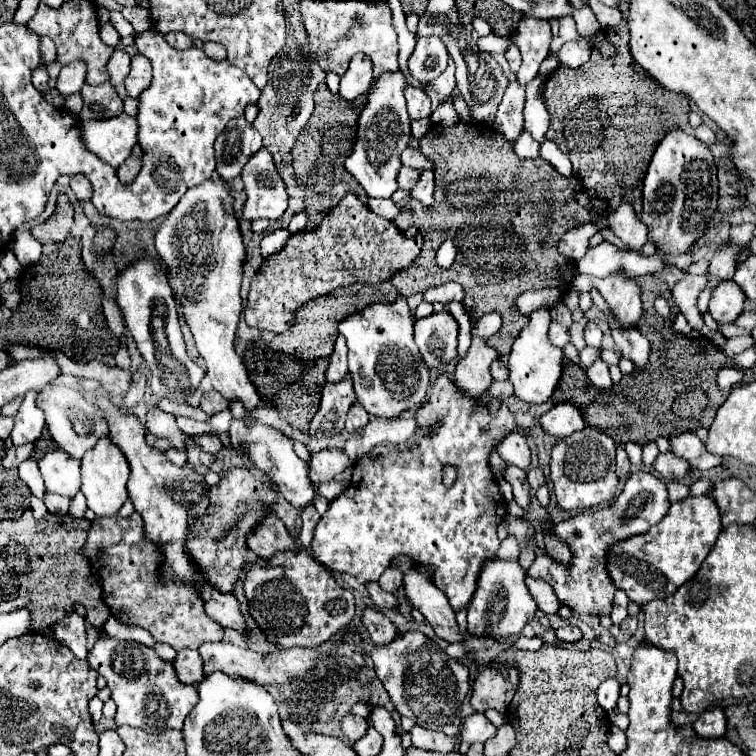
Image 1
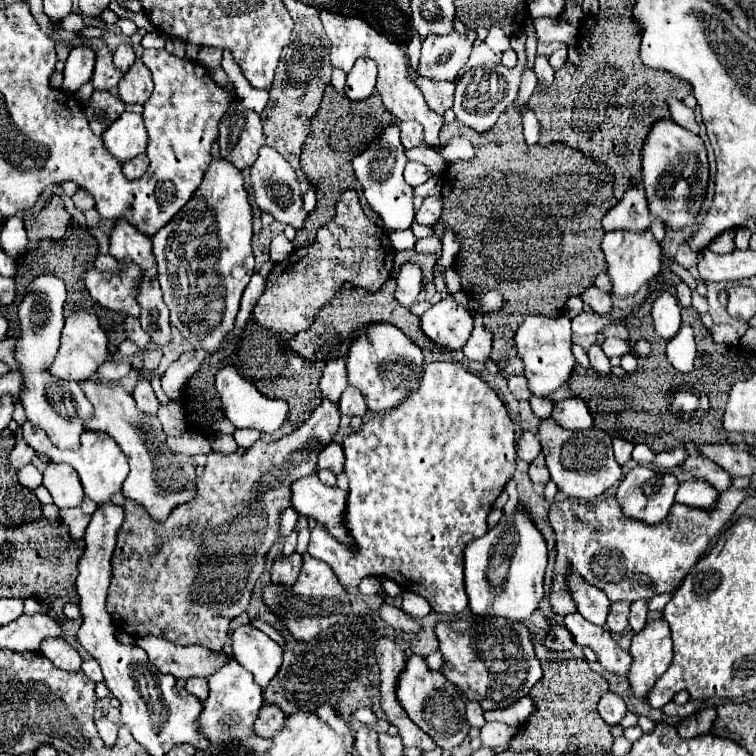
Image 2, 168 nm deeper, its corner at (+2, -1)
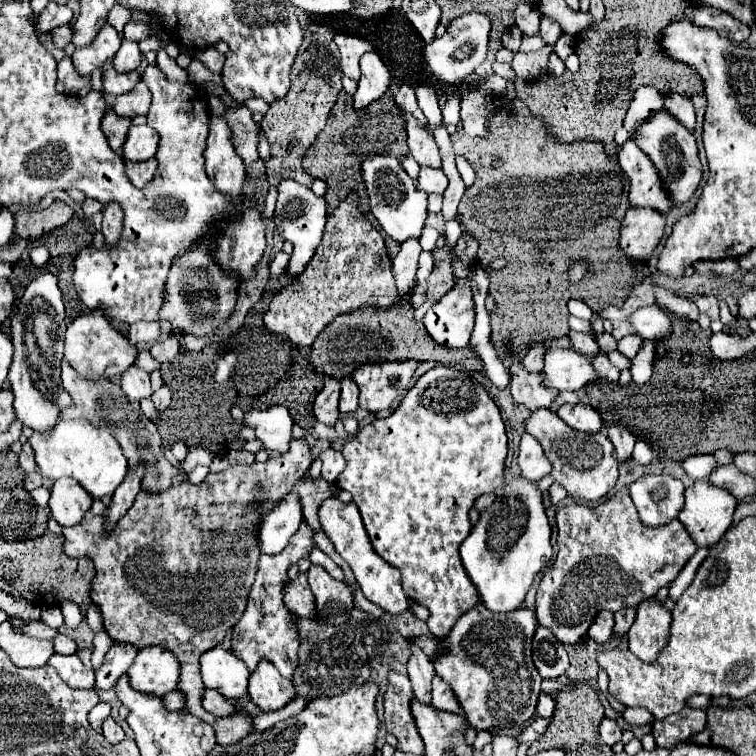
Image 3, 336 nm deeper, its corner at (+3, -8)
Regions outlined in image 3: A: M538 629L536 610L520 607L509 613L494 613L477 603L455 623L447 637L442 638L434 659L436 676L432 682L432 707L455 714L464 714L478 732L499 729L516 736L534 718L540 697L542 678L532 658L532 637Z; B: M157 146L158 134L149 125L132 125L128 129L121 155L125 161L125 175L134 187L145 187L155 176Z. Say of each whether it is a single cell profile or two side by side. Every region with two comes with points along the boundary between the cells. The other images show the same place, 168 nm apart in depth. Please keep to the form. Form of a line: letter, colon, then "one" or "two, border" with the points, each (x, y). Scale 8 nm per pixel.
A: two, border (436, 676), (449, 685), (463, 712)
B: two, border (153, 158), (139, 161), (125, 162)

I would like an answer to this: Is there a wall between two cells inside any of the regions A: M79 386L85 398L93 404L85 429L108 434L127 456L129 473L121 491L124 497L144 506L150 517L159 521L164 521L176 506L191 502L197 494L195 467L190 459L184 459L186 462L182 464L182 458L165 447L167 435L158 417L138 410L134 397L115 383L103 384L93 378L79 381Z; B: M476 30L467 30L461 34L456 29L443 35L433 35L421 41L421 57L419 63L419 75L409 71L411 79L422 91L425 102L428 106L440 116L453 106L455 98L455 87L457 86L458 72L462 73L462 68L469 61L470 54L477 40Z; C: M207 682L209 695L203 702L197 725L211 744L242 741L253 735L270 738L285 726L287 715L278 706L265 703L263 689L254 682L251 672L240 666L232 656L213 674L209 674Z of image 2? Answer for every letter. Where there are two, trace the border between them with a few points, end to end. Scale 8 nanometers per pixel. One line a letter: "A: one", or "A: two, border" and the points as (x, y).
A: one
B: two, border (419, 75), (429, 79), (453, 80), (455, 82)
C: two, border (264, 702), (252, 726), (253, 734)

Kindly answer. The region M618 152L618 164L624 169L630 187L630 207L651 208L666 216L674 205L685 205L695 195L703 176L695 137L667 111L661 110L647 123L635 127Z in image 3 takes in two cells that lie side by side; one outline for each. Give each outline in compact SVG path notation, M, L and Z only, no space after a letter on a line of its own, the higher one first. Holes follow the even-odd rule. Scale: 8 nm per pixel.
M664 110L659 111L654 117L650 117L647 123L635 127L634 131L637 133L631 133L632 139L653 163L670 204L672 206L685 205L695 195L695 189L699 186L703 176L696 138L675 117Z
M631 135L618 152L618 164L624 169L630 184L628 189L630 207L651 208L666 216L672 204L666 196L665 189L662 188L661 179L653 163L635 144Z

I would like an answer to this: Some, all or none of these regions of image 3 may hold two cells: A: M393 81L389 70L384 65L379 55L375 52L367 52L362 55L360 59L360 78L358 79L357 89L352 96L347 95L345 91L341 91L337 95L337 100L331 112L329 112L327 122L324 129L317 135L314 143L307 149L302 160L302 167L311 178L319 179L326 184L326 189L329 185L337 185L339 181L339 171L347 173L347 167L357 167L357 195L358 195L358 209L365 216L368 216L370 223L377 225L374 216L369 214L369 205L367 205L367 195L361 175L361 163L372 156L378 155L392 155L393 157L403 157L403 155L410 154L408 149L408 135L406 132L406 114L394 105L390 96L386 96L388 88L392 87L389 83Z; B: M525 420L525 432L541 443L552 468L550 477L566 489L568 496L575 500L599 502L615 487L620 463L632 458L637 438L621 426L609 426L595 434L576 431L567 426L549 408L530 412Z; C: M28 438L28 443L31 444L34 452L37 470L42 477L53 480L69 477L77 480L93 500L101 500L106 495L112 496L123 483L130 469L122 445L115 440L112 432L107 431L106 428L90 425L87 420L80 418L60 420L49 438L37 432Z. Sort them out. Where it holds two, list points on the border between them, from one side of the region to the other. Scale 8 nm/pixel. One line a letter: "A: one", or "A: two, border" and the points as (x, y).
A: two, border (385, 94), (383, 93), (363, 108), (358, 109), (352, 105), (352, 96)
B: two, border (604, 430), (613, 445), (614, 455), (619, 463)
C: one

